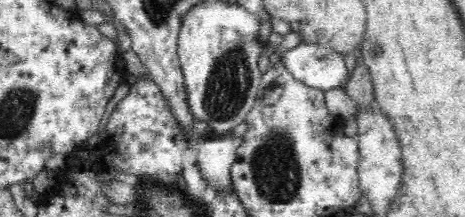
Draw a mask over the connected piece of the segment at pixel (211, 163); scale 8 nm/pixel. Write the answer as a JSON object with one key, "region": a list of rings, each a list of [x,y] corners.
{"region":[[[176,117],[175,120],[187,149],[197,156],[197,167],[206,185],[214,188],[217,196],[232,195],[235,187],[231,168],[237,157],[236,151],[241,144],[241,138],[236,138],[231,133],[214,138],[205,135],[192,137],[188,131],[184,131]]]}

